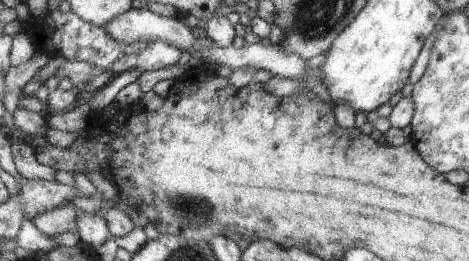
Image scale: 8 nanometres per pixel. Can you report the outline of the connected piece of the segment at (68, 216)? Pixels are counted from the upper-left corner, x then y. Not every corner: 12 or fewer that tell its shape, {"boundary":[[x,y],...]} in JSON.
{"boundary":[[70,202],[33,222],[46,235],[78,232],[79,209]]}

